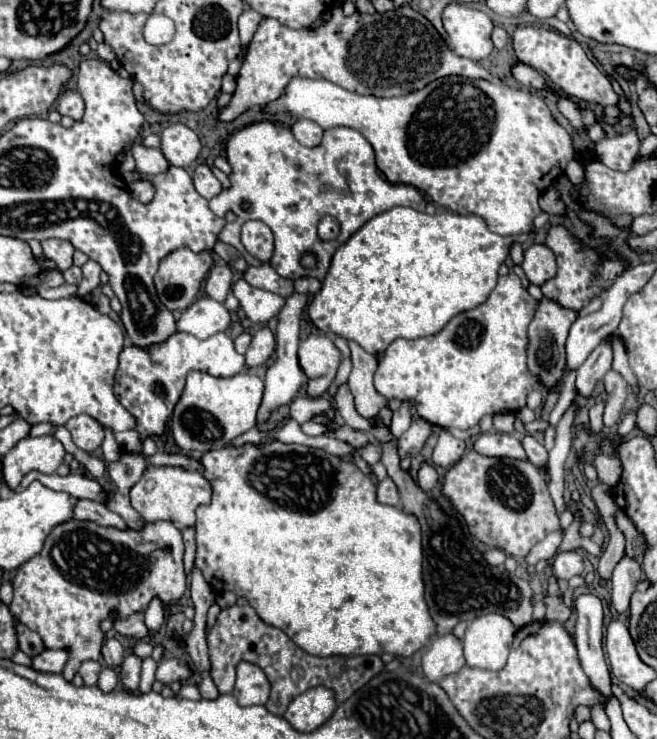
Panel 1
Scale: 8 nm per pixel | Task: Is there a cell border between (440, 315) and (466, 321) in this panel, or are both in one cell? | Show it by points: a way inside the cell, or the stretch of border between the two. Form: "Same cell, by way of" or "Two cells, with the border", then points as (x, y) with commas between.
Two cells, with the border (393, 343), (399, 338), (414, 340), (437, 334), (457, 314), (472, 310), (475, 306), (482, 304), (497, 285), (498, 277)

